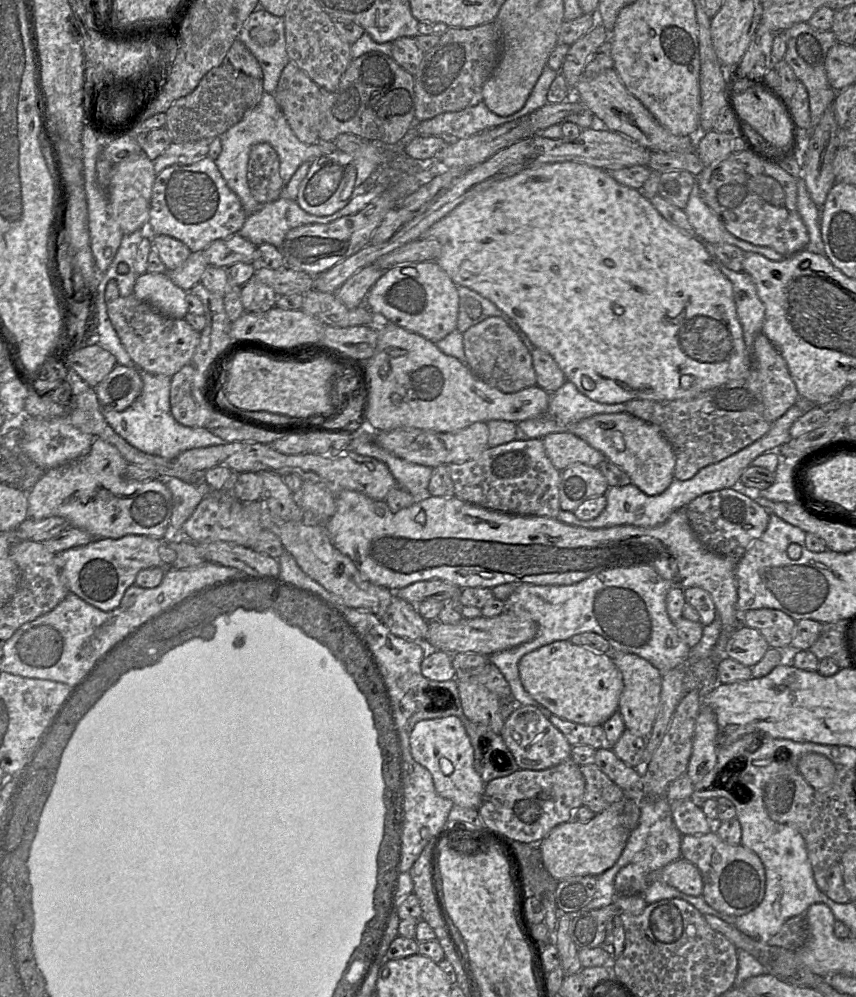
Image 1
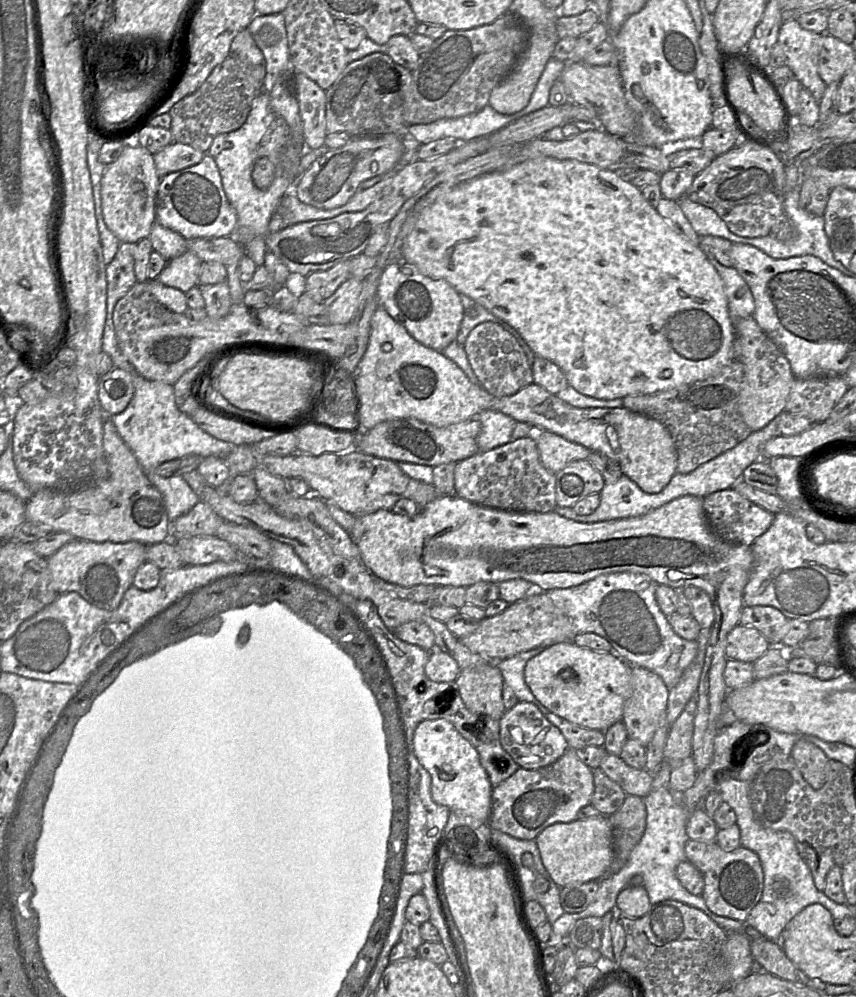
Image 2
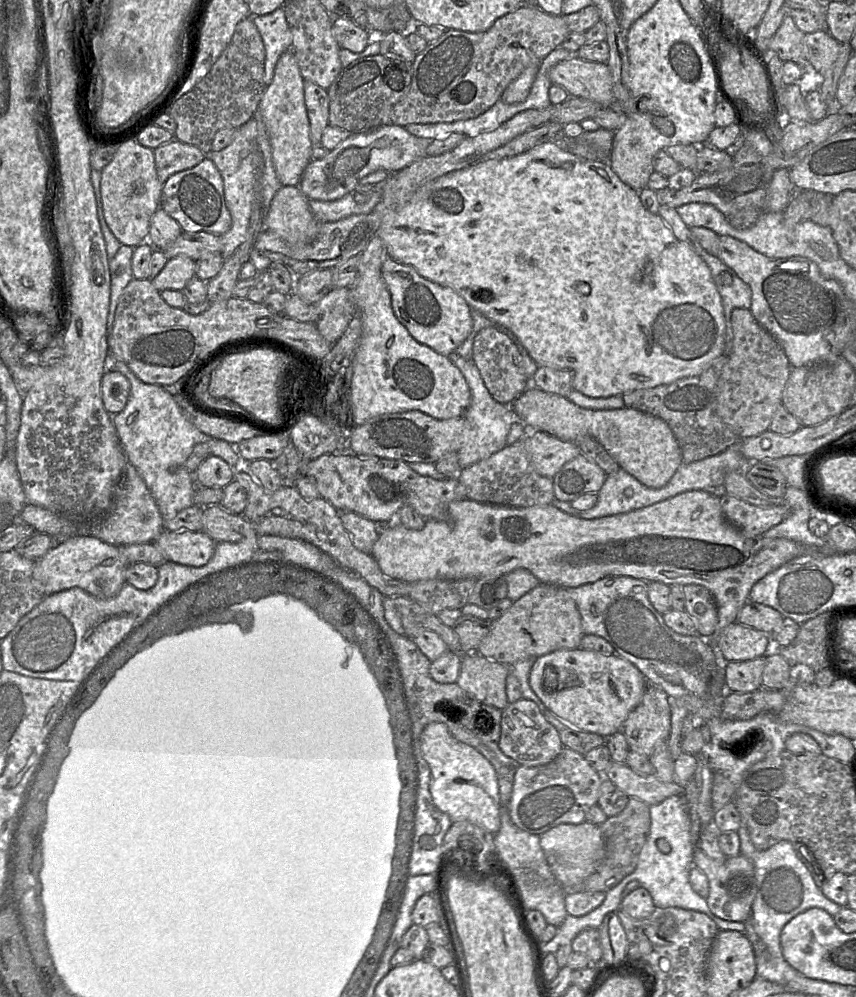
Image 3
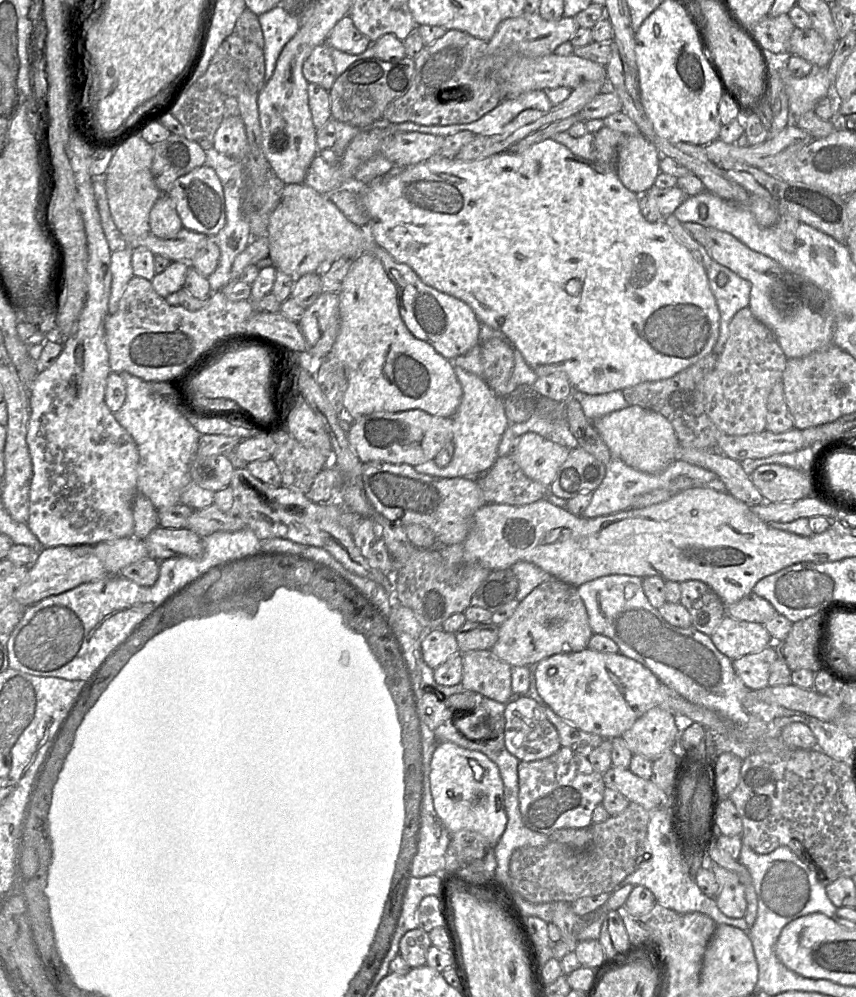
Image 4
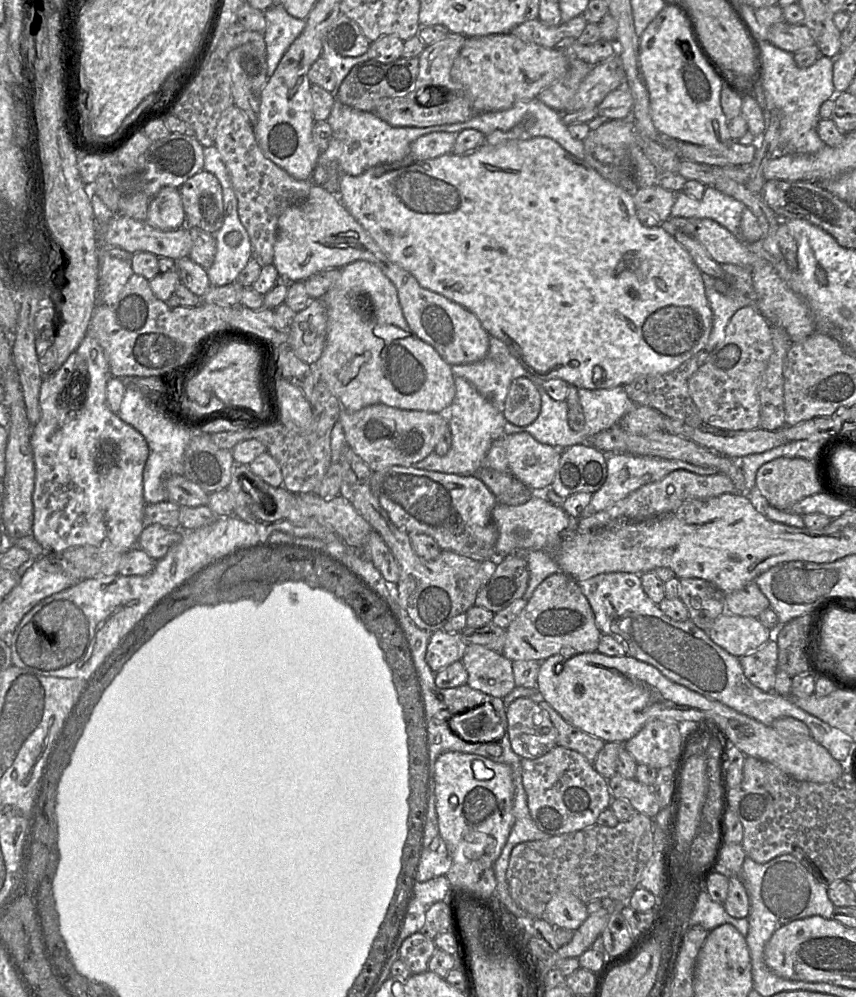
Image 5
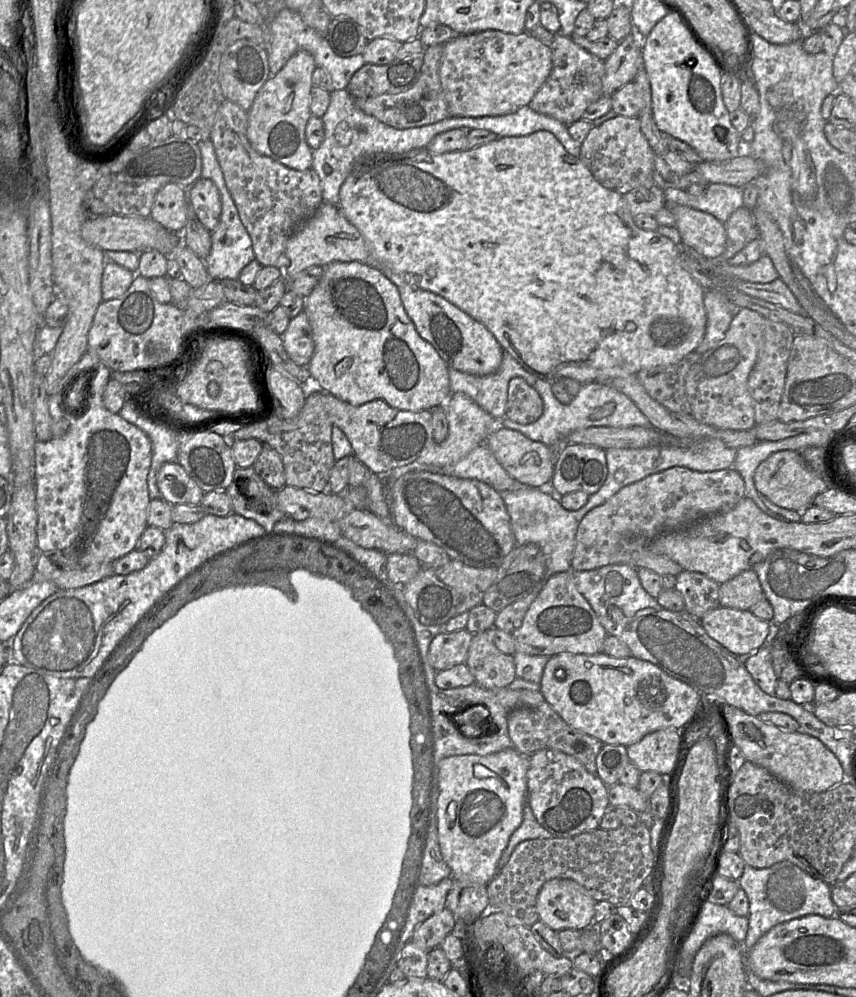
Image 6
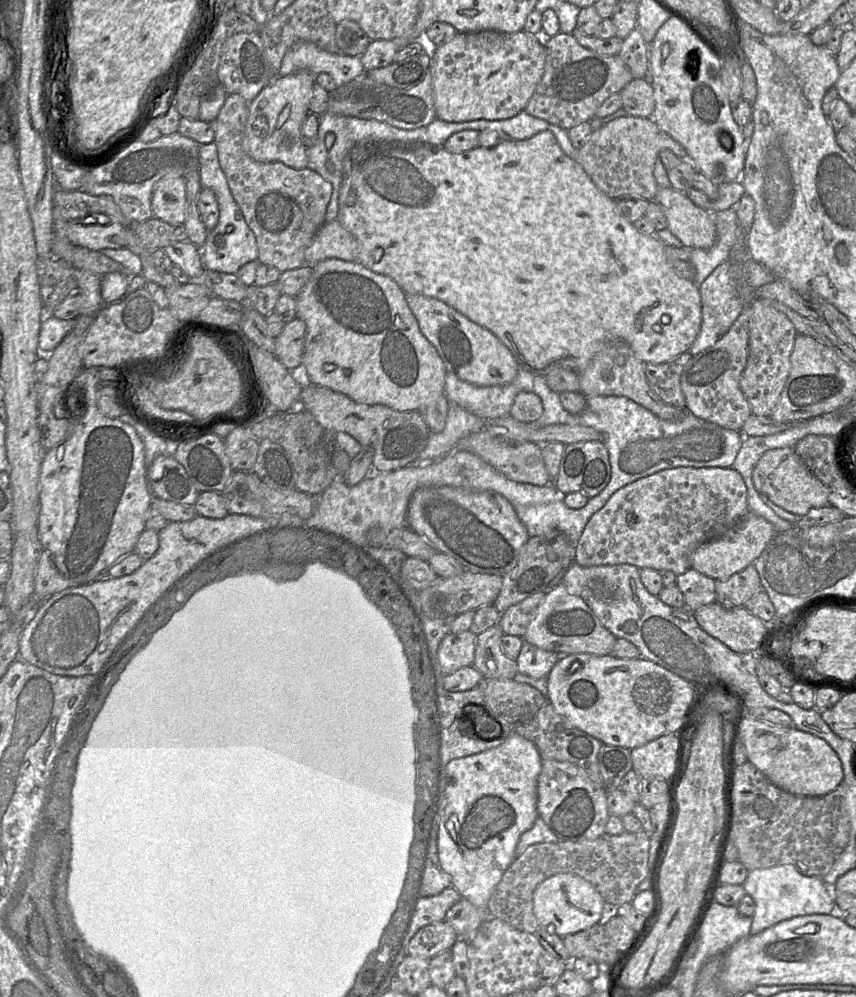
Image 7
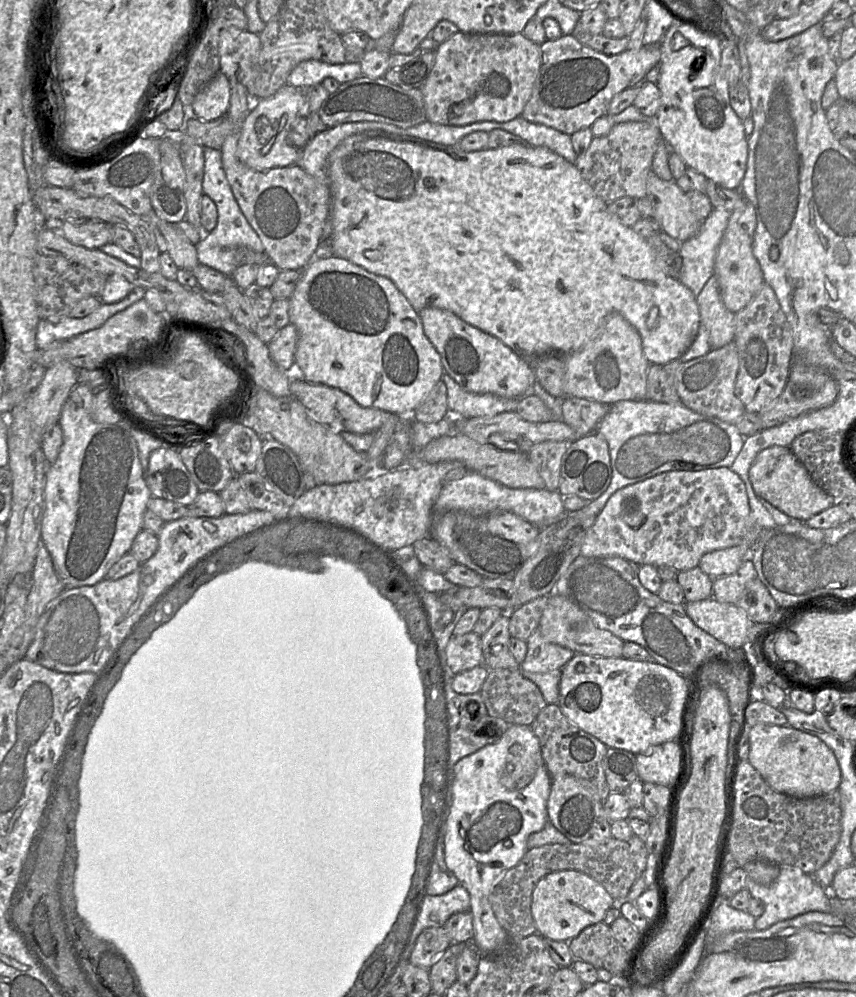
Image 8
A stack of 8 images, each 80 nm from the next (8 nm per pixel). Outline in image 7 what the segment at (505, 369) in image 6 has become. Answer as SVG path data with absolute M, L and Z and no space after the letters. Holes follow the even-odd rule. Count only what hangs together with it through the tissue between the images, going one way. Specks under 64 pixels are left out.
M519 365L512 383L496 386L477 386L447 372L444 393L451 404L491 420L508 415L516 395L522 391L533 392L533 387L534 373Z

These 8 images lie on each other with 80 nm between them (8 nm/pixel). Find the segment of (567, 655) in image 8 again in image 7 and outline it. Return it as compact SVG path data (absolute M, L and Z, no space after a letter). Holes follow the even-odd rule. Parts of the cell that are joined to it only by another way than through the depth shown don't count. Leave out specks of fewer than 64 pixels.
M524 641L516 659L518 672L535 679L547 677L562 655L569 654L546 651Z

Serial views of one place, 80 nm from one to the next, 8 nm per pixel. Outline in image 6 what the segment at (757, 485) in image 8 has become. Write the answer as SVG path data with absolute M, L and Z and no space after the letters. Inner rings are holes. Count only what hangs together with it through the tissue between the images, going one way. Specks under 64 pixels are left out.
M782 450L771 454L757 467L754 474L754 484L759 492L770 501L787 510L803 511L813 504L815 497L831 488L806 464L800 453L792 450Z

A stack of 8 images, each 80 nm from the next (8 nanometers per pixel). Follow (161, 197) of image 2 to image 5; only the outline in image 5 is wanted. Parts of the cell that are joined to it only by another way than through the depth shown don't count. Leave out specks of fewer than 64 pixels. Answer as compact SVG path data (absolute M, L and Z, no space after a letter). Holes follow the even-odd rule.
M201 170L179 188L186 226L215 234L223 225L222 188L214 174Z

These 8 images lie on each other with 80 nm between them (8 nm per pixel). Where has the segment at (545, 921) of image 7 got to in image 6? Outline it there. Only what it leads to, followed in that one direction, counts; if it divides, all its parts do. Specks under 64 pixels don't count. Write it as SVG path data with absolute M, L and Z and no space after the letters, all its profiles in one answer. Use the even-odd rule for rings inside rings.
M555 878L540 889L536 908L539 919L554 931L590 926L597 902L576 881Z

